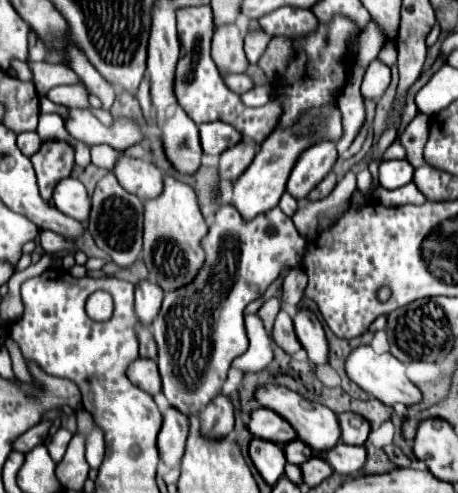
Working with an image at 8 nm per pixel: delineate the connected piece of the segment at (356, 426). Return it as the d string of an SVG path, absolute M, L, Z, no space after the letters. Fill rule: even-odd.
M344 412L338 414L340 420L340 440L346 444L364 444L368 434L370 434L370 424L354 414L354 412Z

